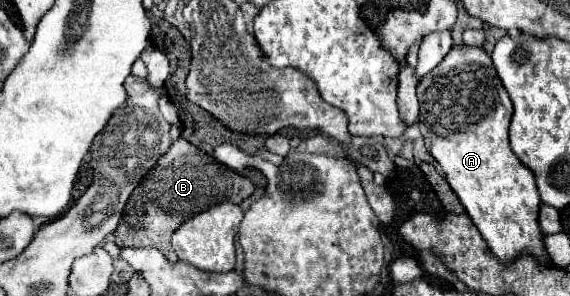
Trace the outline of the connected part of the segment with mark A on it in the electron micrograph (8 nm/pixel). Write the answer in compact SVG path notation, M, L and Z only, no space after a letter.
M454 47L444 61L428 73L418 83L418 101L420 101L420 131L426 141L426 149L442 167L446 181L458 195L460 203L466 207L472 223L480 229L484 241L492 249L492 253L510 261L520 255L520 251L530 251L542 265L550 263L542 247L542 231L538 227L538 207L540 197L534 183L534 175L528 167L520 163L520 159L512 153L508 143L508 127L512 119L512 101L496 75L490 55L478 47Z

